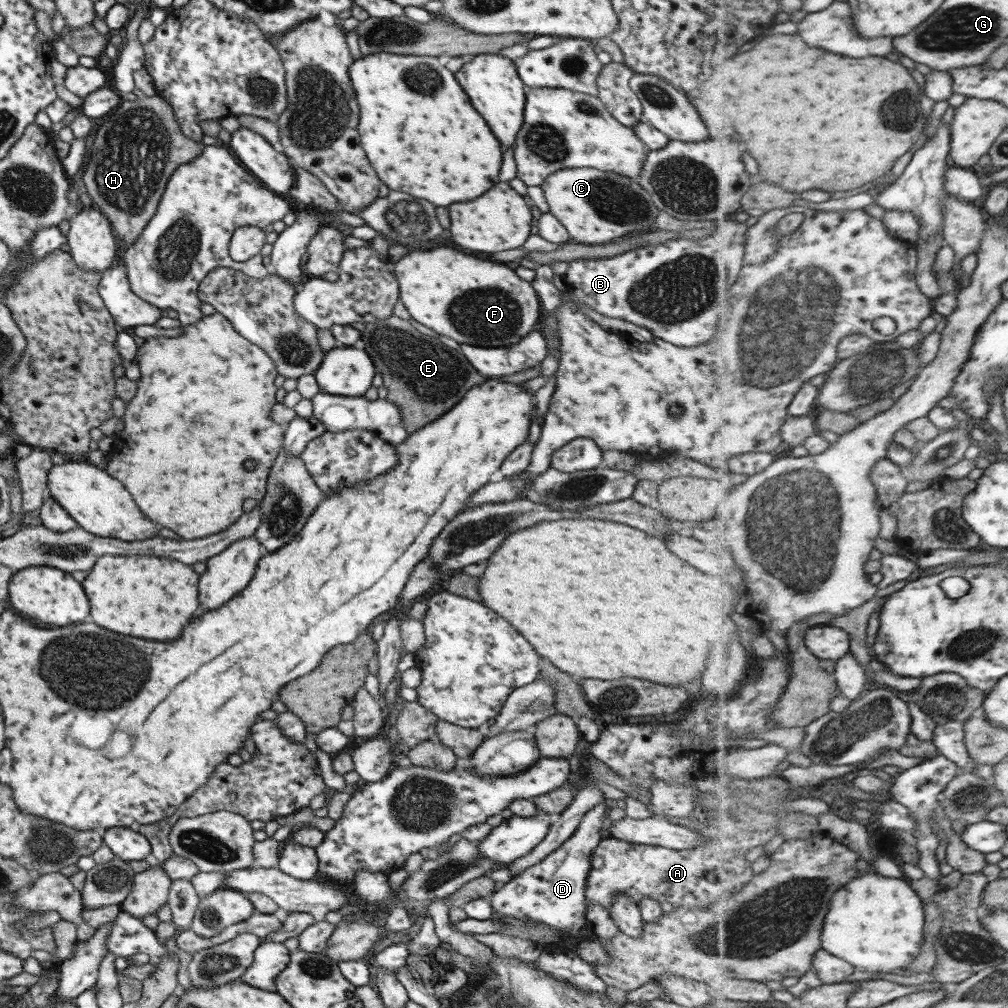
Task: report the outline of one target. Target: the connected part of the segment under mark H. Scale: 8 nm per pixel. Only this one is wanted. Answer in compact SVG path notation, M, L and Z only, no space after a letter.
M157 94L143 100L125 99L98 128L92 146L88 146L90 159L82 182L126 245L137 242L148 220L154 216L172 173L202 151L202 143L188 138L180 130L174 113L170 103Z

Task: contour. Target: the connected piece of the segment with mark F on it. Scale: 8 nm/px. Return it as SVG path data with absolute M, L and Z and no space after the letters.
M448 246L426 252L409 251L394 265L399 284L399 299L410 316L442 336L456 340L460 345L480 348L498 348L513 345L534 330L540 318L540 299L534 287L517 275L512 265L480 260Z

